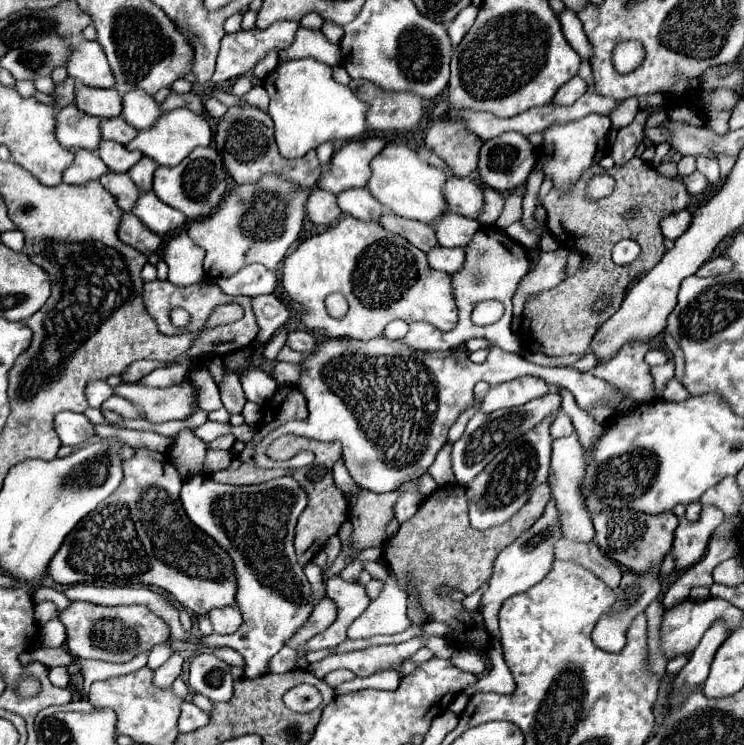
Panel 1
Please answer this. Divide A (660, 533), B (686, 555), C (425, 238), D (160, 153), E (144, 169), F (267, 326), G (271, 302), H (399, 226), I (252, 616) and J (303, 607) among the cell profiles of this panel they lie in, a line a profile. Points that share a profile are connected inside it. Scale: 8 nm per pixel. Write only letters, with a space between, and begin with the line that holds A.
A
B
C H
D
E
F G
I J

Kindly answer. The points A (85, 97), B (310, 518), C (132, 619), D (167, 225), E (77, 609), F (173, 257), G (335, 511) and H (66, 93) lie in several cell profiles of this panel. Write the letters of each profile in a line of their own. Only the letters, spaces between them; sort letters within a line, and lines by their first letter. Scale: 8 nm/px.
A
B G
C E
D
F
H

